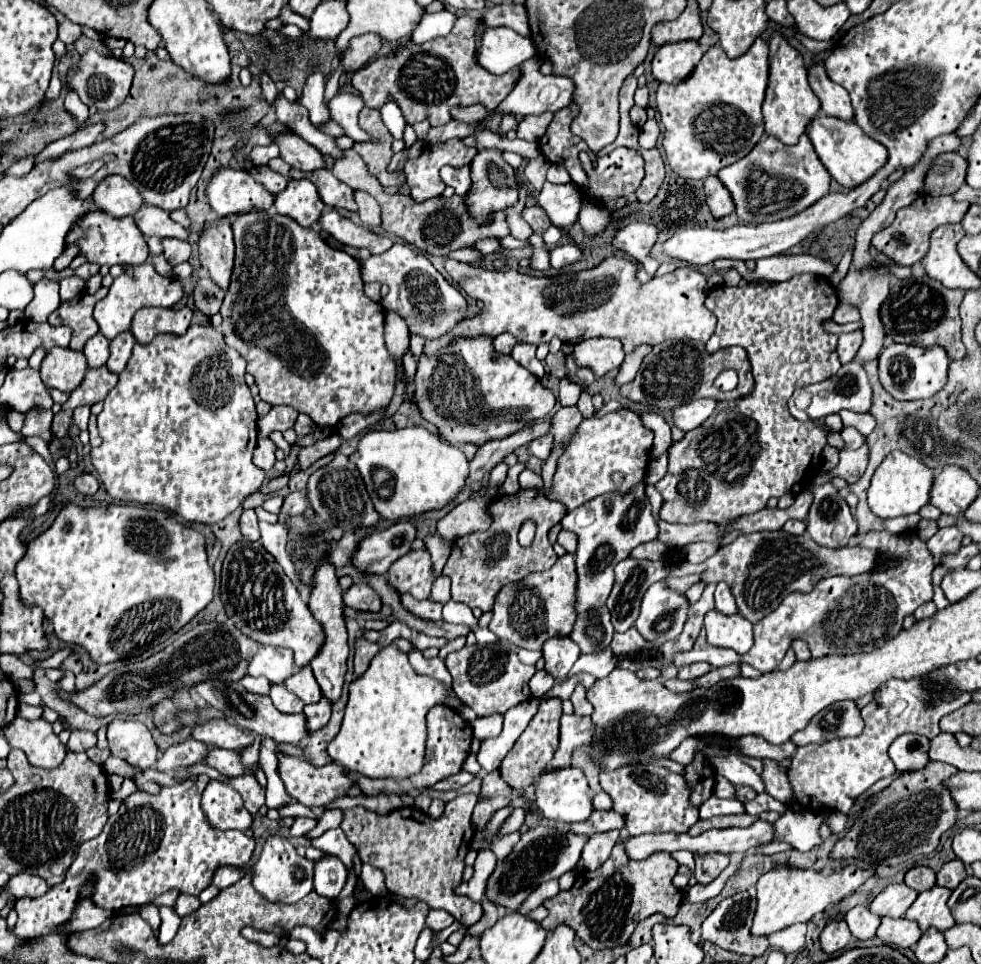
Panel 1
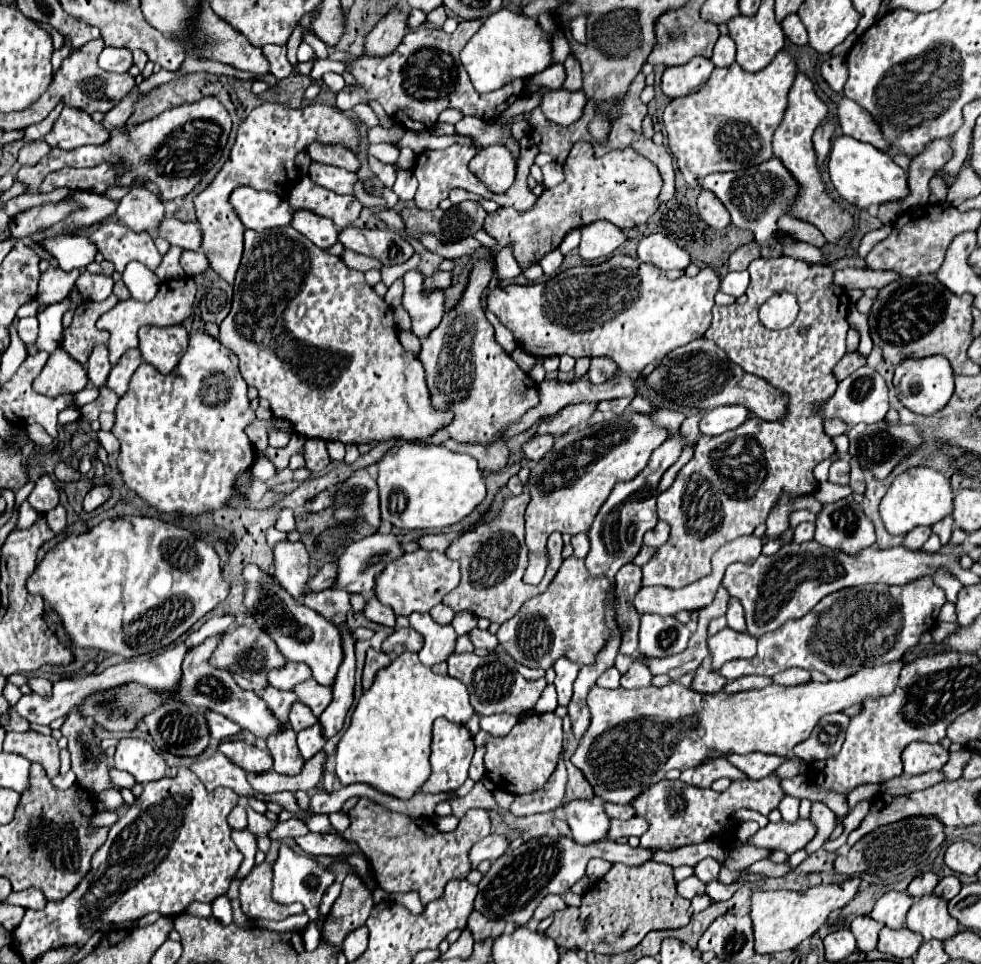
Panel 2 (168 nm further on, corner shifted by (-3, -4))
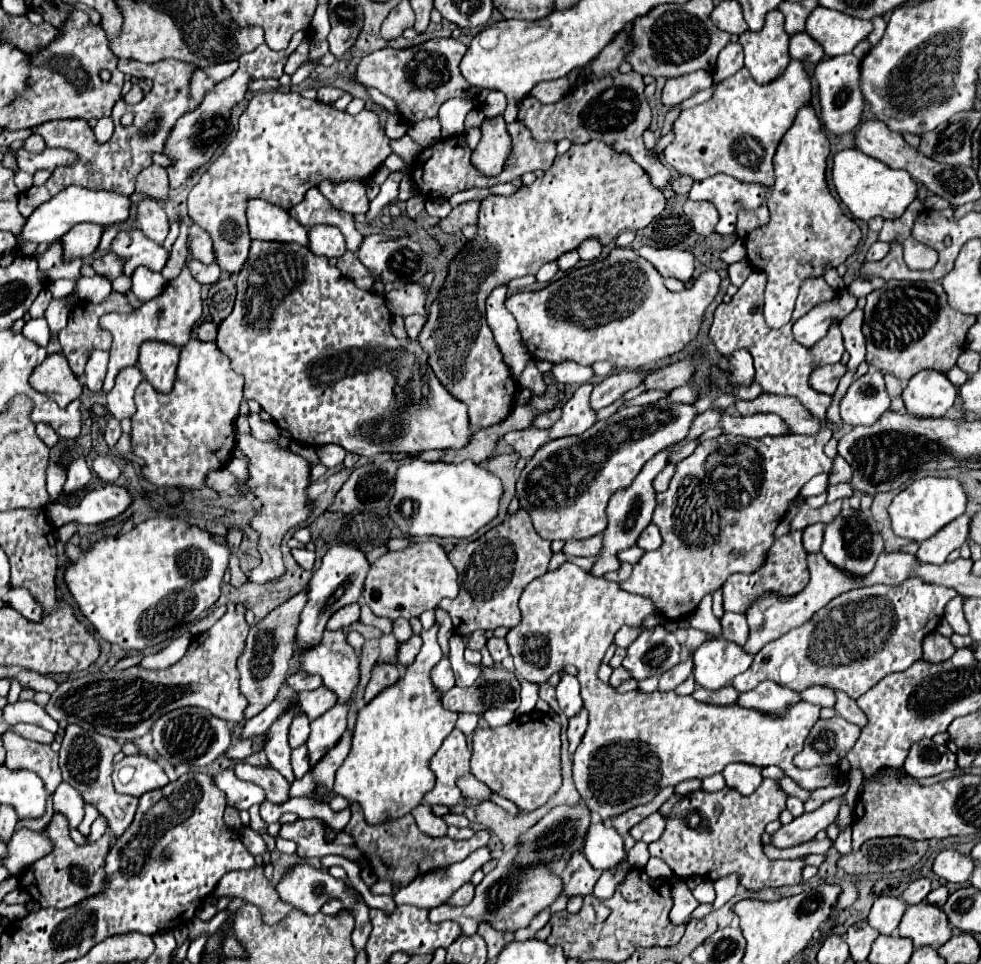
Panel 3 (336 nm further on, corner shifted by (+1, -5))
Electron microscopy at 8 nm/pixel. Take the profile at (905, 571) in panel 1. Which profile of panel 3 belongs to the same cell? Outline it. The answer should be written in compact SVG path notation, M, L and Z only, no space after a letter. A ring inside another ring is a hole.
M910 578L898 586L854 588L820 608L808 622L768 642L754 654L752 666L732 680L738 692L756 688L762 680L778 682L792 690L810 684L832 686L858 698L886 674L906 670L922 658L922 638L932 634L942 620L944 606L956 592L946 586Z

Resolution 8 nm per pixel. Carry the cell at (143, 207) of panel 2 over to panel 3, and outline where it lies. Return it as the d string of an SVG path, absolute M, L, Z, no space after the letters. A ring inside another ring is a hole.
M144 198L136 204L136 226L152 242L162 244L166 234L168 234L170 222L168 222L166 212L162 210L162 206L158 202L154 202L152 198Z

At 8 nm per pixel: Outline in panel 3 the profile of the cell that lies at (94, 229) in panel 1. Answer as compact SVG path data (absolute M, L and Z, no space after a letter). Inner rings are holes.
M138 228L118 232L118 236L110 244L110 250L124 262L124 276L132 276L134 268L138 266L146 266L154 272L160 272L168 260L168 252L160 244L146 240L146 236L142 236Z

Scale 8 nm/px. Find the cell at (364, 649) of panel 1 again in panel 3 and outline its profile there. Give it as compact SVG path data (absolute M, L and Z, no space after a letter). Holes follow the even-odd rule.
M378 662L372 668L372 676L370 682L366 684L366 692L364 692L364 700L372 700L382 688L388 688L390 684L394 684L394 680L398 680L398 676L402 674L402 670L398 670L396 664L386 664L386 662Z

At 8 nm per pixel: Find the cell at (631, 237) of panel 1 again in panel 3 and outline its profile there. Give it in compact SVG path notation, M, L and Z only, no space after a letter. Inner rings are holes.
M642 246L638 250L642 258L646 258L664 278L674 276L680 280L688 280L694 274L694 254L678 248L652 248Z

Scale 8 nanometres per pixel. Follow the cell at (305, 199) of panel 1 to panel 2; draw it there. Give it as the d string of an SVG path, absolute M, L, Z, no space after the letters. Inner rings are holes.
M294 211L292 227L300 231L304 237L308 237L314 245L320 249L330 249L332 245L338 243L338 229L330 219L324 219L320 215L314 215L310 211Z

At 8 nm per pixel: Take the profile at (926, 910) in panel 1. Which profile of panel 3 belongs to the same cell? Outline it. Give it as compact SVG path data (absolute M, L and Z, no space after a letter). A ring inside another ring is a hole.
M920 902L916 906L908 906L902 922L898 926L898 934L912 938L914 948L932 946L940 948L952 936L952 928L948 924L946 914L928 902Z

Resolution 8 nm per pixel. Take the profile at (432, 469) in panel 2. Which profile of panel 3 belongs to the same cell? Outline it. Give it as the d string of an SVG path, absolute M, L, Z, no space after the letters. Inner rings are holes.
M412 460L410 464L402 464L396 470L394 478L394 496L388 504L388 514L394 520L394 524L408 536L472 536L478 532L484 524L488 524L498 514L498 502L502 496L502 484L500 478L490 474L484 466L474 464L470 460L464 460L460 464L448 464L448 462L424 462L424 460ZM412 500L416 504L414 512L404 518L400 514L400 502Z

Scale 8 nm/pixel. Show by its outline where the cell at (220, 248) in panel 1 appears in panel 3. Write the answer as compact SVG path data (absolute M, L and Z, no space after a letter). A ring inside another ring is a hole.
M256 92L244 114L238 118L238 132L234 140L226 146L222 156L202 174L198 184L188 194L188 216L194 224L204 228L212 242L216 262L226 274L238 274L246 262L250 236L246 228L246 200L264 198L282 208L298 204L306 190L318 186L322 180L360 180L368 178L374 168L378 168L390 154L388 138L380 126L380 118L372 110L362 110L356 116L348 112L338 112L330 104L320 100L308 100L296 92Z

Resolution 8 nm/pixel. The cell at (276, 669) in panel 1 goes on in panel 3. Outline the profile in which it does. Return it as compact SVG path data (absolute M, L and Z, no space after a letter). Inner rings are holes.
M296 672L296 674L290 674L286 684L296 690L296 692L302 692L302 690L316 690L320 684L322 684L322 678L316 676L316 674L306 674L306 672Z

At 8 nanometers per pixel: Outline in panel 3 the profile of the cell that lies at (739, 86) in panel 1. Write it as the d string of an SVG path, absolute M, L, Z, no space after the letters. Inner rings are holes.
M790 60L784 74L774 78L768 84L758 84L746 68L740 68L736 74L728 76L726 80L714 82L712 98L706 102L682 110L674 122L674 140L664 150L666 162L682 176L690 176L692 180L704 180L718 172L734 176L742 182L760 182L766 186L774 184L772 172L772 156L776 152L778 142L794 122L794 116L802 104L810 102L810 78L798 60Z

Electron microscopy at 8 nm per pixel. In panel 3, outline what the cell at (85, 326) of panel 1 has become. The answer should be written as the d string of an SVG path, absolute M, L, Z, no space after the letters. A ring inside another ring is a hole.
M112 292L102 304L78 302L78 304L74 304L72 310L70 310L68 326L58 332L58 340L60 340L60 344L62 344L62 354L68 358L70 368L72 368L72 372L74 372L78 378L82 378L82 374L84 374L84 364L86 364L90 352L92 352L92 350L108 350L110 344L112 344L110 332L98 328L98 318L100 318L102 314L108 314L108 312L132 312L132 306L128 304L126 296L120 294L120 292Z

